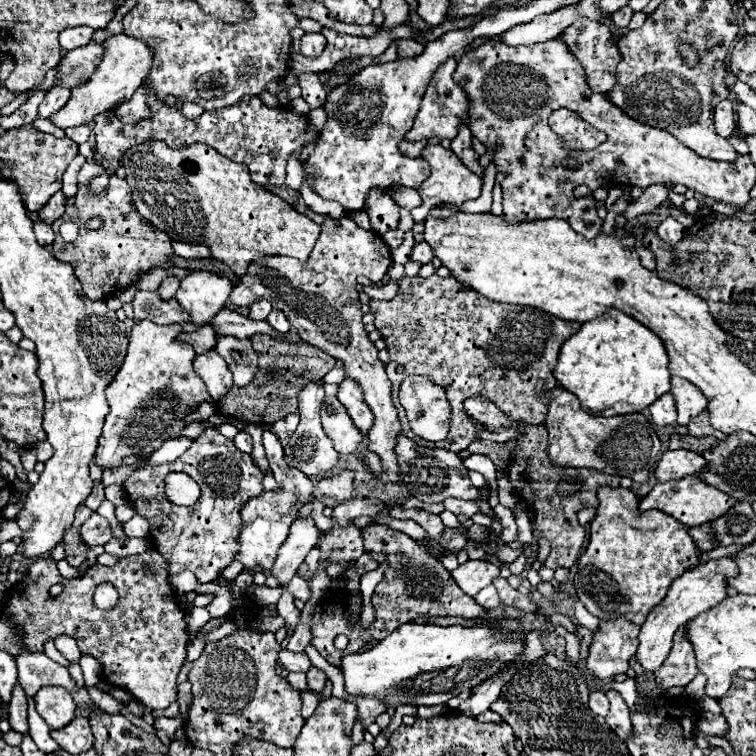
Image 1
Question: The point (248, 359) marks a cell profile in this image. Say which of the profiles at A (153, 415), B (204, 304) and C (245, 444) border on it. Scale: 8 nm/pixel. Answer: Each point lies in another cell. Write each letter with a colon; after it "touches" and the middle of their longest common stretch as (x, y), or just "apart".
A: apart
B: apart
C: apart

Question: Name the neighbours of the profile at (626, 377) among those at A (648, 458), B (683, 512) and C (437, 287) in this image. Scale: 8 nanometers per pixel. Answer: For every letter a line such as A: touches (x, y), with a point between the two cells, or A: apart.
A: touches (591, 411)
B: apart
C: touches (558, 354)

